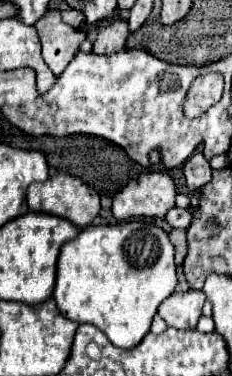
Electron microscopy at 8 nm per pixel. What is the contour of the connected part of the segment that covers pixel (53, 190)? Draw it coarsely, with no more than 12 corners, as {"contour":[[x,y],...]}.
{"contour":[[56,173],[26,191],[30,211],[88,227],[100,195],[78,177]]}

